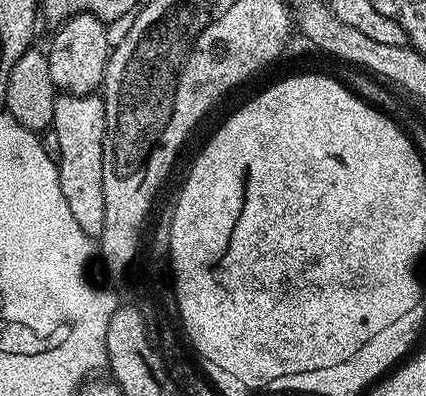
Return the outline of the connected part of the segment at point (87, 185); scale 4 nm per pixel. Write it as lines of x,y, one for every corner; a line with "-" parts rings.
98,93
64,94
55,99
52,127
61,147
58,164
61,193
69,204
77,224
91,239
98,239
105,228
105,184
103,183
103,141
107,135
105,104

